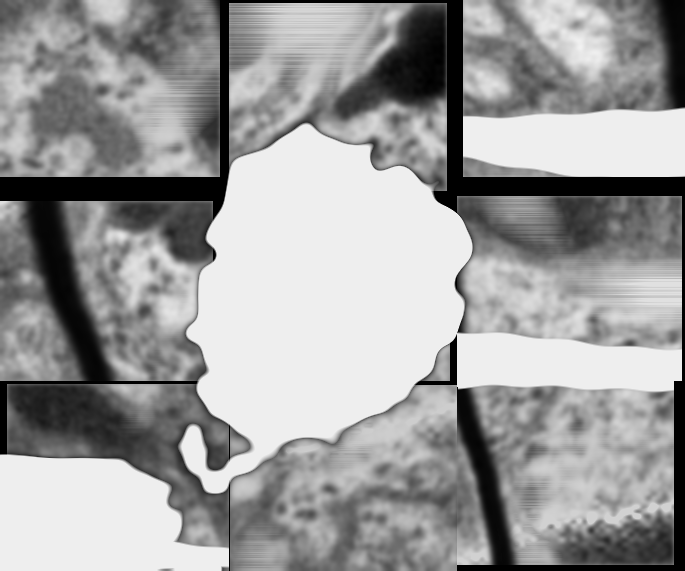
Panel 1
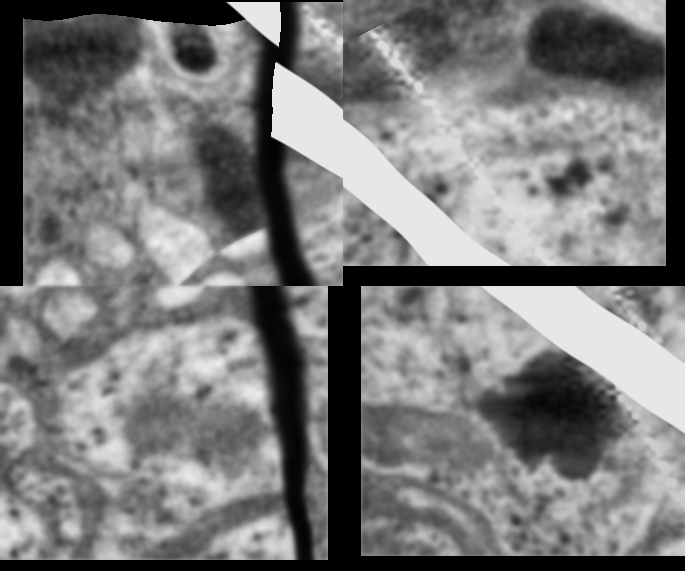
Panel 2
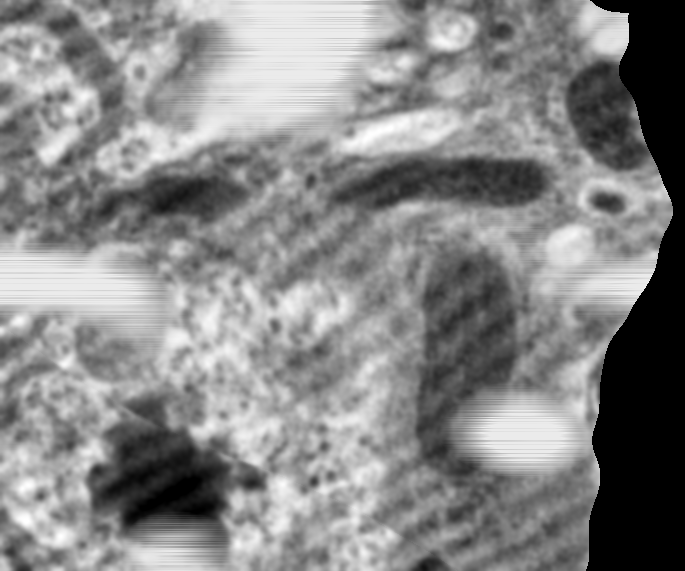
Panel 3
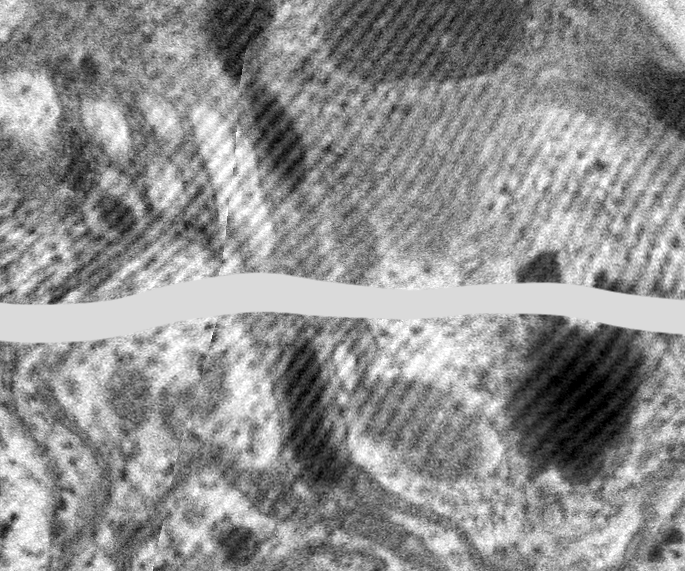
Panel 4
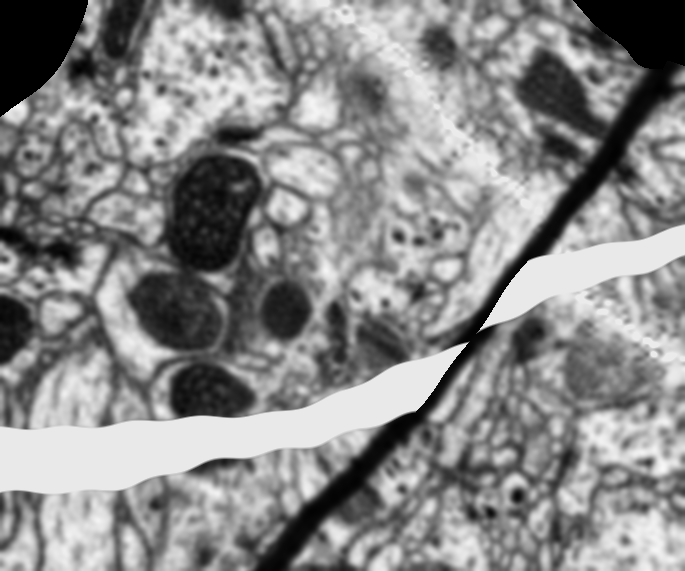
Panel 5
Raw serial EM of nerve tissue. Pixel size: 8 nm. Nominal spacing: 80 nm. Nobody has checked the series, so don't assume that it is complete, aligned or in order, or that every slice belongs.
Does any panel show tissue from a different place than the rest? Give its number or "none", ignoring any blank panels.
5

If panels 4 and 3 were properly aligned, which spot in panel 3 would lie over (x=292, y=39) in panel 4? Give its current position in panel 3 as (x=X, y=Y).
(x=469, y=212)

